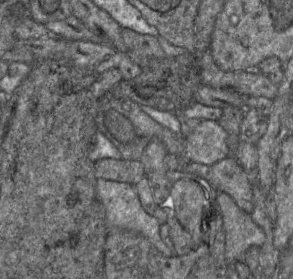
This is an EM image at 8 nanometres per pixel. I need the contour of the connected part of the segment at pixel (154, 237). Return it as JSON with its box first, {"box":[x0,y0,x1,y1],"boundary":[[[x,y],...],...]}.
{"box":[94,179,175,255],"boundary":[[[95,179],[94,188],[104,212],[108,229],[136,231],[160,253],[175,255],[159,235],[160,222],[142,208],[134,185],[105,179]]]}

